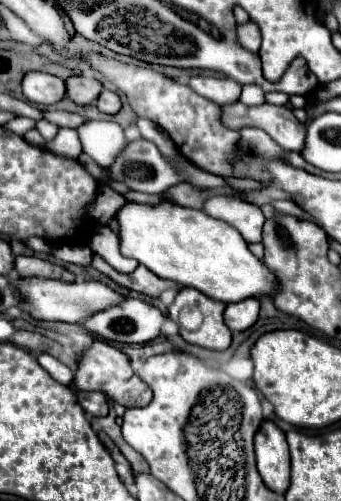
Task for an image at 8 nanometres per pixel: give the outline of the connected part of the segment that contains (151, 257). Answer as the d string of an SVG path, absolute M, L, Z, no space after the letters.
M127 202L117 212L117 220L121 252L145 264L159 278L175 280L225 304L245 298L273 298L279 290L273 270L251 254L241 234L227 222L201 214L201 210L167 202L157 206Z

